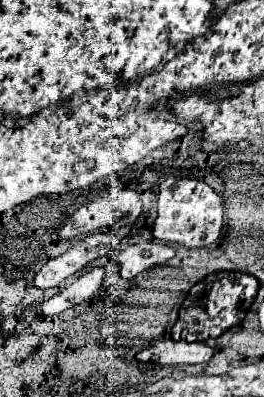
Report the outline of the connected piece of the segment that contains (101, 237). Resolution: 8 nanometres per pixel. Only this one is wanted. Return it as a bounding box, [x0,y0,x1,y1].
[34,232,114,290]

